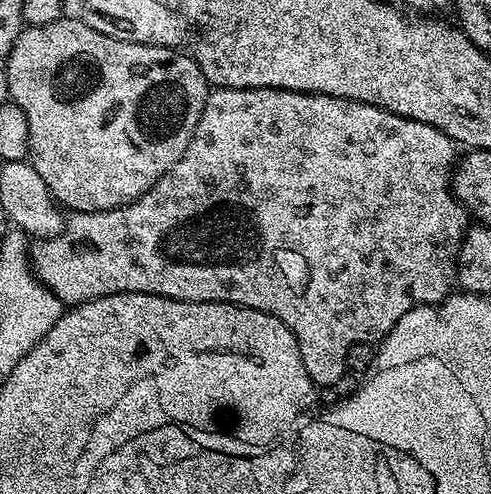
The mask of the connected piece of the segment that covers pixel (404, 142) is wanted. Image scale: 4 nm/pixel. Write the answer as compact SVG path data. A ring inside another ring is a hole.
M232 87L215 89L207 96L205 105L201 109L201 117L193 129L193 137L189 141L185 153L140 199L135 199L132 203L125 204L124 207L115 207L112 211L80 211L72 214L64 222L61 234L55 235L51 239L40 239L30 244L31 266L36 279L44 283L64 305L88 303L91 299L100 299L106 295L116 295L119 291L132 291L133 293L145 293L146 295L164 295L167 299L184 299L186 303L236 303L239 307L252 307L258 311L269 313L281 320L293 333L293 337L301 349L301 361L305 361L305 369L309 369L309 377L315 382L316 388L323 389L323 387L327 387L327 389L331 389L334 388L337 381L341 381L343 374L349 370L347 354L353 345L358 343L378 344L390 333L393 325L397 325L397 321L401 321L401 317L405 317L408 309L425 303L440 303L448 295L452 294L453 288L457 283L459 245L462 243L464 234L469 227L469 222L467 223L469 212L455 198L451 190L449 176L452 174L457 162L455 150L457 150L455 140L450 139L445 133L441 133L441 129L433 129L433 125L425 125L421 121L413 121L400 115L394 115L385 109L374 107L368 103L355 103L351 99L338 99L332 95L307 95L304 91L278 91L272 87L245 89L244 91L233 89Z

